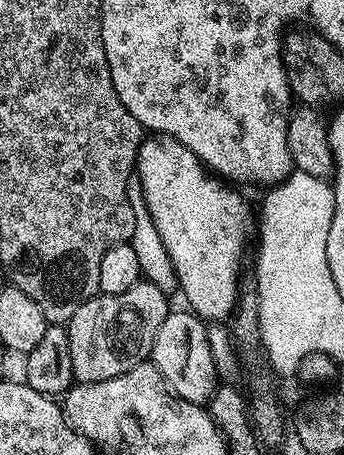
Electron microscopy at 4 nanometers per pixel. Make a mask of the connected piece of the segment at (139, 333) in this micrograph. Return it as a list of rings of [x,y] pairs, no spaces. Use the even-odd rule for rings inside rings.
[[[139,280],[125,292],[99,292],[80,304],[66,326],[75,383],[112,380],[147,361],[156,332],[172,309],[170,301],[156,284]]]

